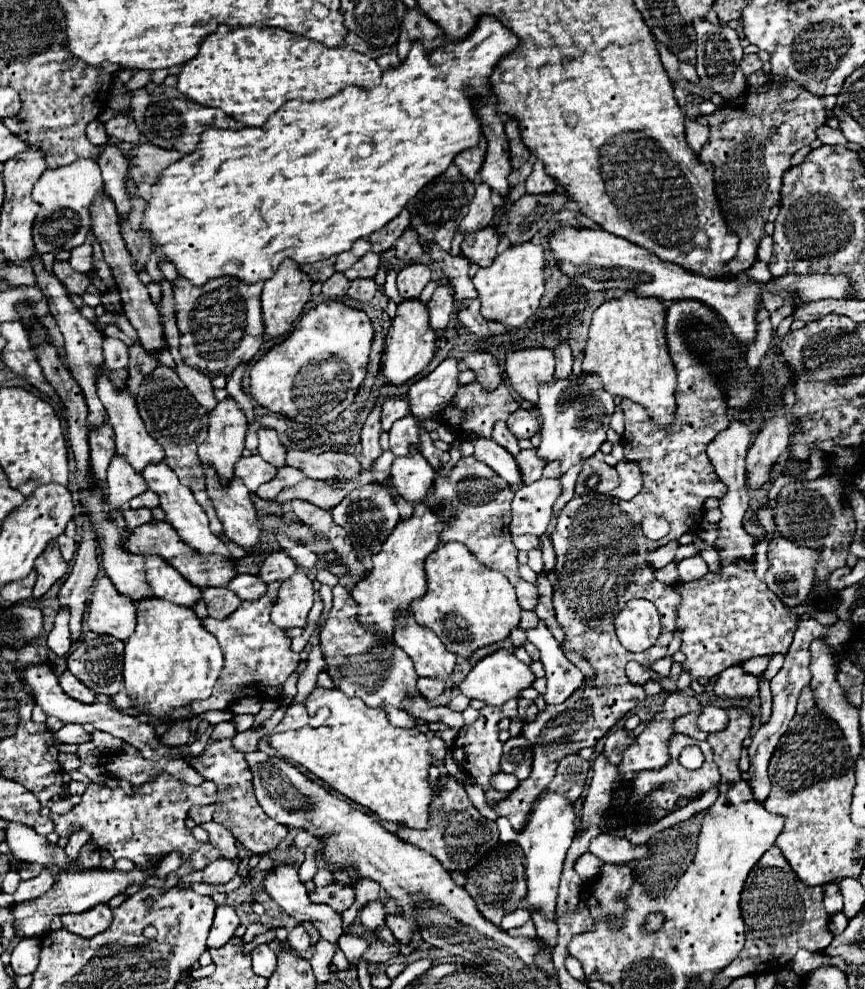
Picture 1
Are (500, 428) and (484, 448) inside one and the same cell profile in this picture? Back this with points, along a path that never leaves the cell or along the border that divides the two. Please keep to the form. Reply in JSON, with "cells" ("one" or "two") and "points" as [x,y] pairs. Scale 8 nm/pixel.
{"cells":"two","points":[[491,439],[494,442],[497,442],[502,448],[505,448],[509,453],[511,453],[511,455],[513,455],[513,457],[515,457]]}

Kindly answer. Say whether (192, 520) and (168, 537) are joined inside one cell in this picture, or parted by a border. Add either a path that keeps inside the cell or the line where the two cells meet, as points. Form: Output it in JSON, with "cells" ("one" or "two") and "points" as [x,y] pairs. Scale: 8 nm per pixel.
{"cells":"two","points":[[166,520],[179,532],[179,537],[189,547],[197,549],[197,551],[204,554],[222,555],[229,559],[233,558]]}

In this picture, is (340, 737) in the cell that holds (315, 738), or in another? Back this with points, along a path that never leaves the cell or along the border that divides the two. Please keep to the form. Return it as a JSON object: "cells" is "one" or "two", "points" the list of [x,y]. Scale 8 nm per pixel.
{"cells":"one","points":[[327,741]]}

